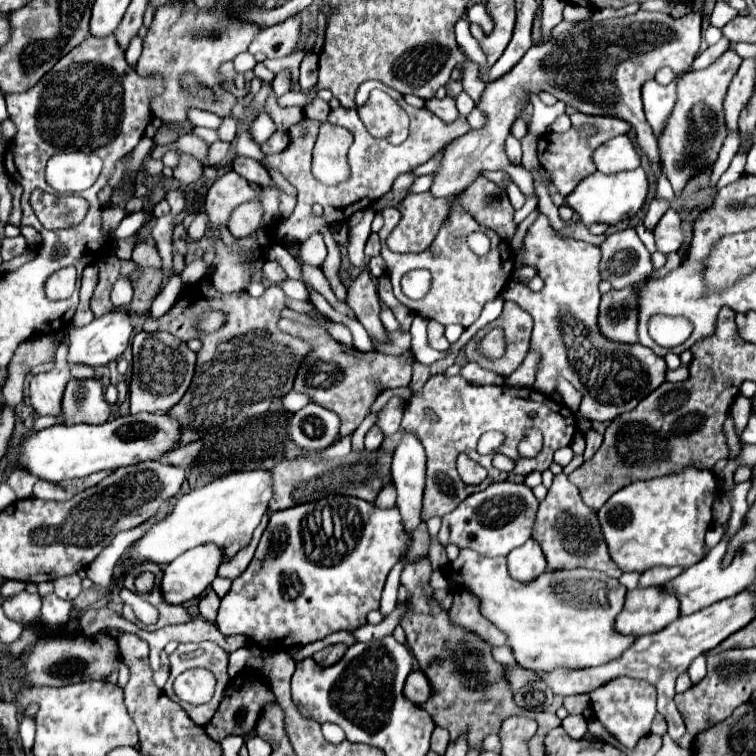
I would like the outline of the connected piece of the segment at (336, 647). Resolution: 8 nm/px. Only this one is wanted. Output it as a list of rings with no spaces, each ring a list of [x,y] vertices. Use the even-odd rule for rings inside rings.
[[[332,644],[332,646],[316,652],[312,658],[314,658],[320,666],[332,666],[332,664],[336,664],[336,662],[344,656],[344,652],[346,652],[344,644]]]

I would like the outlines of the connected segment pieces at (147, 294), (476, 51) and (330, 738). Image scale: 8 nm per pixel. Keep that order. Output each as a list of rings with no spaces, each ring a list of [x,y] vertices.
[[[147,268],[144,270],[143,276],[136,282],[132,283],[134,297],[129,305],[129,312],[143,314],[150,310],[154,298],[160,292],[163,280],[162,270],[158,268]]]
[[[460,20],[456,24],[456,40],[458,40],[458,46],[464,50],[464,54],[476,62],[476,64],[484,64],[486,62],[486,56],[480,48],[480,44],[472,38],[470,30],[468,30],[468,20]]]
[[[324,724],[322,726],[322,732],[324,732],[326,742],[330,742],[330,744],[340,744],[340,742],[346,740],[344,738],[344,732],[338,726],[334,726],[334,724]]]

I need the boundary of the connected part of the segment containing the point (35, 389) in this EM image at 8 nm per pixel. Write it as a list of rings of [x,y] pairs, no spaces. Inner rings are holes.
[[[60,342],[56,350],[56,366],[52,372],[38,374],[30,382],[30,402],[40,416],[60,416],[62,414],[62,394],[70,380],[70,370],[64,366],[64,356],[68,346]]]

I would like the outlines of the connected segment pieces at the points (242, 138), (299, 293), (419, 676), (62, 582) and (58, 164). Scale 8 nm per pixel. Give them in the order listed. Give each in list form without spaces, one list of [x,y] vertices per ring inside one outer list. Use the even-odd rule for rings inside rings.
[[[240,130],[236,134],[236,146],[234,146],[234,158],[236,156],[250,156],[250,158],[256,158],[260,164],[264,164],[264,154],[260,150],[260,146],[250,138],[248,132]]]
[[[284,280],[278,284],[278,288],[288,296],[288,298],[298,298],[298,300],[308,300],[308,288],[300,280]]]
[[[412,670],[408,674],[404,684],[404,696],[414,704],[422,704],[432,696],[432,686],[428,686],[428,680],[420,670]]]
[[[78,574],[58,578],[58,580],[54,580],[54,592],[62,600],[74,600],[82,592],[82,578]]]
[[[62,150],[48,160],[46,182],[60,194],[82,192],[96,182],[96,172],[100,170],[102,162],[94,153]]]

